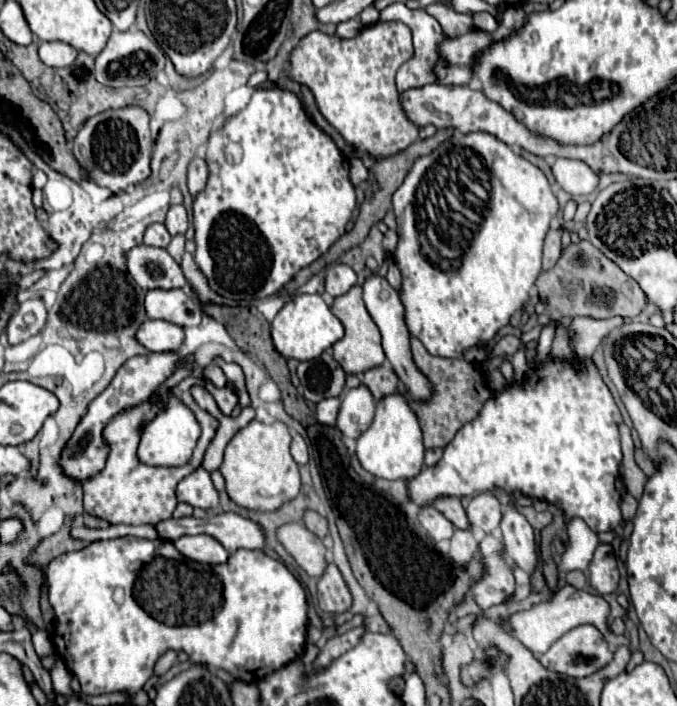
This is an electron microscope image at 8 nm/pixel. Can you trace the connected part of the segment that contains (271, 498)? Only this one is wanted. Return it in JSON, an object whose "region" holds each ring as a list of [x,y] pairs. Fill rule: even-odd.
{"region":[[[251,420],[241,428],[225,448],[225,460],[221,464],[221,474],[225,476],[225,488],[231,500],[243,508],[273,512],[283,502],[293,500],[299,494],[299,466],[289,454],[291,434],[283,422],[263,424]]]}

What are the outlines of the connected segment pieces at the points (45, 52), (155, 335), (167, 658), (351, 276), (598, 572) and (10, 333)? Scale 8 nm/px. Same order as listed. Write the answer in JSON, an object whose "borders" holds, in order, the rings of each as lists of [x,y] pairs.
{"borders":[[[[41,42],[39,58],[43,64],[47,64],[51,68],[65,68],[75,62],[77,50],[65,42]]],[[[147,320],[137,330],[137,340],[149,352],[175,352],[185,340],[185,332],[167,320]]],[[[175,650],[165,652],[165,654],[157,660],[157,664],[155,664],[155,674],[165,674],[165,672],[171,668],[171,664],[175,662],[175,656],[177,656]]],[[[335,264],[331,268],[327,268],[327,274],[325,274],[325,292],[331,294],[333,298],[337,296],[343,296],[347,294],[357,282],[357,276],[355,272],[345,266],[345,264]]],[[[599,544],[591,560],[589,572],[591,572],[591,586],[597,590],[597,594],[605,596],[617,590],[619,570],[617,570],[615,552],[609,544]]],[[[31,298],[21,302],[5,330],[9,344],[11,346],[21,344],[31,336],[35,336],[37,332],[41,332],[45,326],[45,320],[47,320],[47,308],[41,298]]]]}

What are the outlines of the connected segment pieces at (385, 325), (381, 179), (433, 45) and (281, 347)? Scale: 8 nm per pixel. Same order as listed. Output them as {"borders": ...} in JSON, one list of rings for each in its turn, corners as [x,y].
{"borders":[[[[371,276],[365,284],[363,284],[363,300],[365,306],[371,314],[371,318],[375,320],[375,324],[381,330],[383,336],[383,350],[387,360],[391,362],[391,368],[395,370],[395,374],[399,376],[399,380],[403,382],[403,386],[407,388],[407,394],[411,400],[415,402],[427,402],[427,398],[431,398],[433,394],[433,386],[429,382],[429,378],[415,366],[415,360],[411,356],[411,348],[409,348],[409,330],[407,324],[403,320],[403,304],[399,300],[399,294],[393,286],[389,286],[389,282],[381,276]]],[[[447,128],[447,130],[437,130],[435,136],[431,136],[431,138],[427,138],[427,140],[417,140],[417,142],[413,142],[407,150],[401,150],[399,154],[393,154],[393,156],[387,156],[387,158],[377,158],[377,160],[375,160],[375,164],[373,164],[371,170],[369,170],[369,180],[367,180],[369,186],[367,186],[367,192],[365,192],[365,202],[363,202],[363,206],[361,206],[361,216],[357,216],[355,228],[353,228],[351,232],[347,232],[347,234],[341,236],[341,240],[345,240],[345,250],[349,250],[349,248],[361,244],[361,242],[367,238],[371,226],[377,224],[377,222],[381,222],[381,220],[385,218],[385,212],[387,212],[389,206],[391,206],[391,194],[403,184],[403,178],[407,176],[407,172],[411,170],[411,166],[415,164],[415,160],[421,158],[421,156],[425,156],[425,154],[431,154],[441,142],[449,140],[451,136],[453,136],[453,130],[451,130],[451,128]]],[[[405,4],[387,6],[385,10],[381,10],[381,20],[401,20],[413,32],[413,48],[415,48],[413,58],[409,58],[397,72],[397,90],[399,90],[399,94],[403,94],[403,90],[411,90],[411,88],[419,88],[419,86],[427,86],[431,82],[437,82],[439,76],[435,74],[435,62],[441,58],[439,46],[447,38],[441,24],[431,14],[427,14],[425,10],[409,10]]],[[[295,294],[275,316],[271,324],[271,338],[281,356],[295,360],[313,360],[343,338],[343,324],[335,318],[319,294]]]]}

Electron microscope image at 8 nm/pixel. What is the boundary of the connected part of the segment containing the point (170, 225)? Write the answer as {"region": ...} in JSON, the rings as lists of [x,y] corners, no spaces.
{"region":[[[179,204],[179,206],[171,206],[169,212],[167,212],[167,218],[165,218],[165,226],[169,230],[171,236],[175,234],[183,234],[189,226],[189,220],[187,220],[187,212],[185,208]]]}

